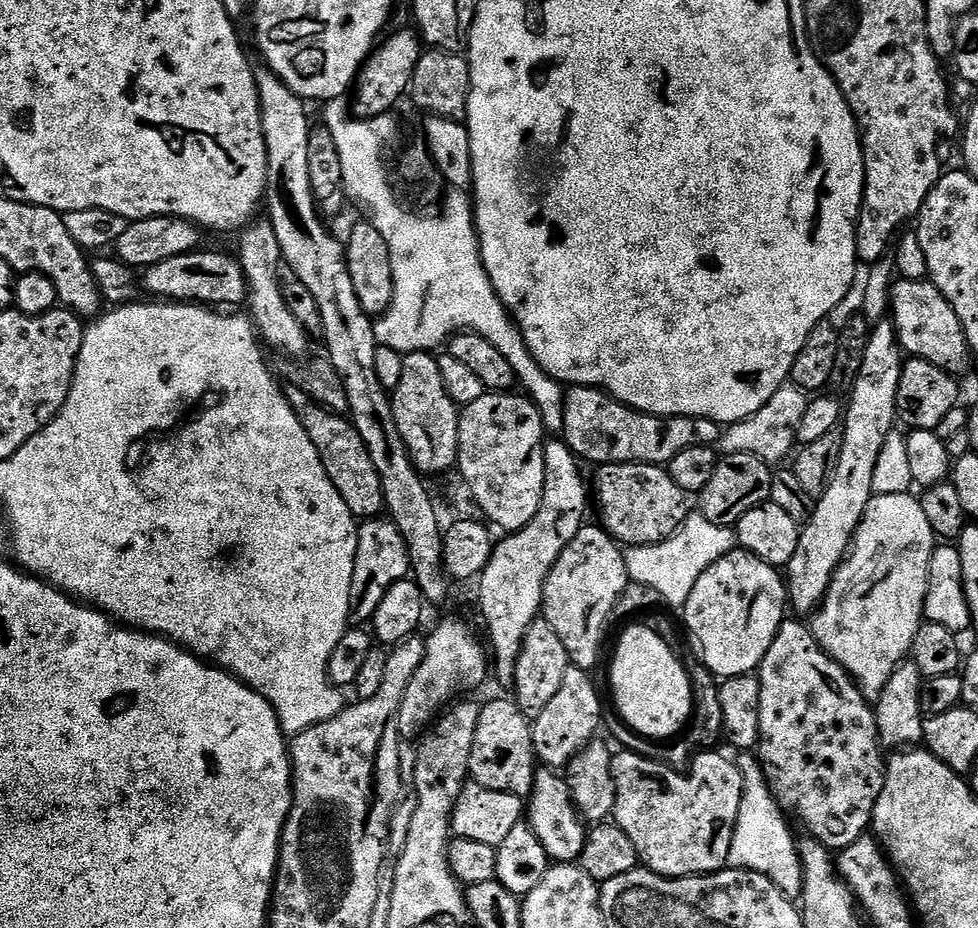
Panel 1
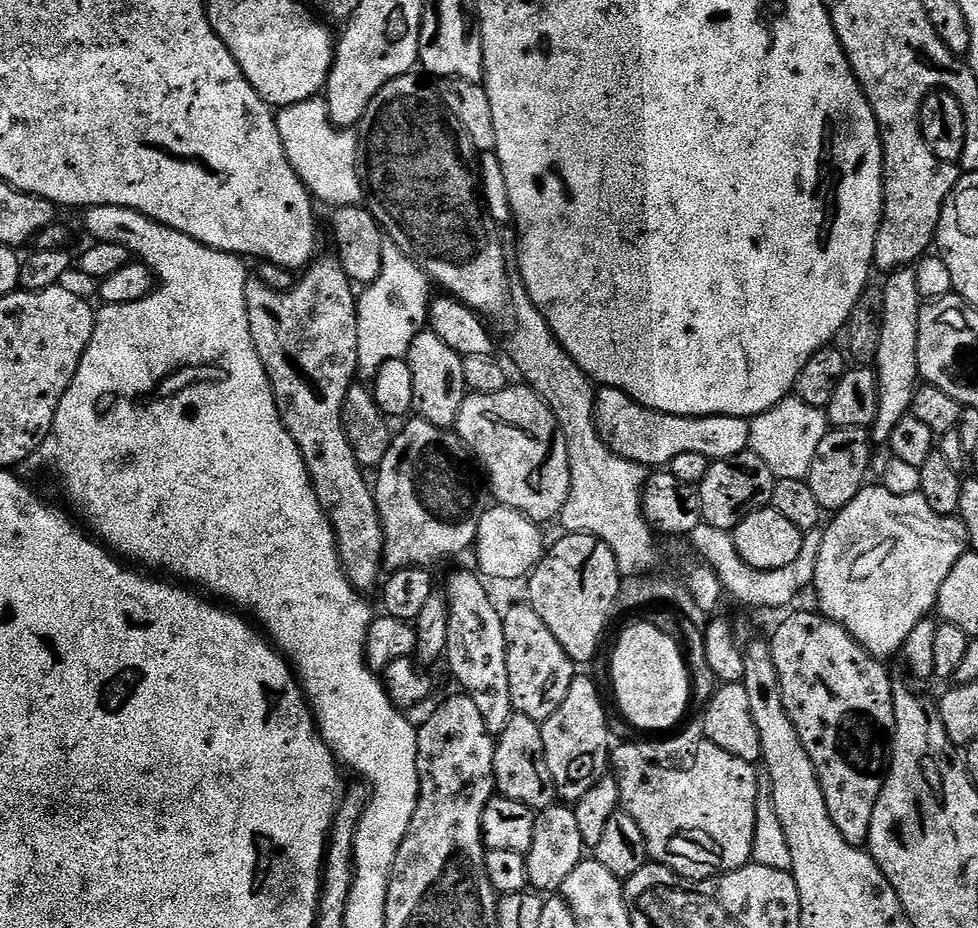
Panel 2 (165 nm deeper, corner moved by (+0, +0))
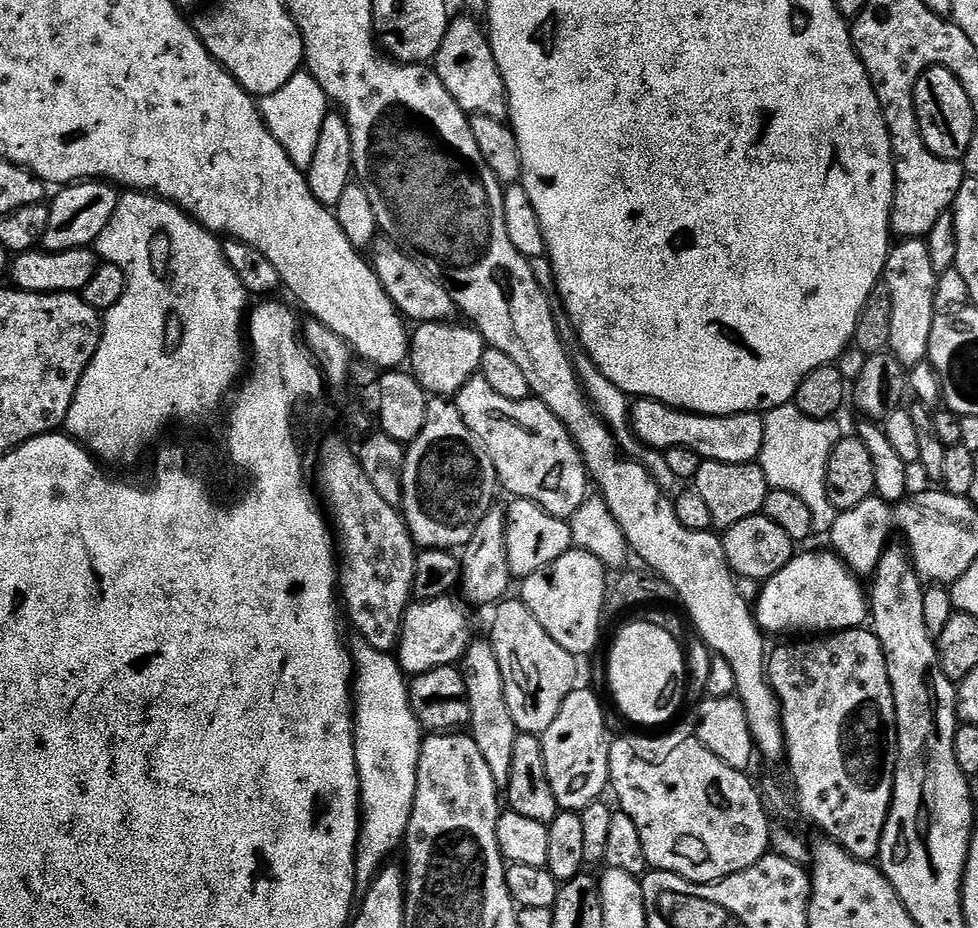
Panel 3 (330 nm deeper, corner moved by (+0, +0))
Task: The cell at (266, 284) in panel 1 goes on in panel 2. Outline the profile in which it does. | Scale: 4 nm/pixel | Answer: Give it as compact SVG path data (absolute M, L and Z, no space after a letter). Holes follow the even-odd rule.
M332 264L328 276L332 285L328 296L303 296L300 290L280 292L270 289L259 278L249 279L246 286L246 310L250 318L250 338L254 338L254 350L262 358L262 366L268 375L272 393L276 395L276 405L280 411L280 421L284 429L294 438L302 458L306 462L308 477L316 487L316 497L322 510L328 515L332 529L336 531L336 545L340 551L340 561L346 578L361 594L369 594L381 587L384 567L384 531L380 515L376 509L373 489L364 481L365 469L354 458L344 429L344 403L348 391L360 372L358 362L358 314L356 313L357 293L342 266Z

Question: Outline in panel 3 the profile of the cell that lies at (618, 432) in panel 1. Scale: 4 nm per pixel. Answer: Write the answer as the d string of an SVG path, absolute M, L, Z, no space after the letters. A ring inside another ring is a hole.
M637 399L632 404L632 433L648 448L667 450L686 446L705 460L750 464L760 459L764 442L764 416L743 412L737 416L701 416L699 412L686 412L671 408L657 400Z

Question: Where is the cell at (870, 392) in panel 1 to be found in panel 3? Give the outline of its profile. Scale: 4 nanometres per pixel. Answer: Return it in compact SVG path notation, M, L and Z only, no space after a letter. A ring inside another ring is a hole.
M901 239L899 243L889 251L882 280L887 284L892 299L890 351L893 356L900 359L905 369L911 370L916 365L925 363L928 358L930 332L934 330L934 318L938 314L936 310L938 274L930 262L927 239Z

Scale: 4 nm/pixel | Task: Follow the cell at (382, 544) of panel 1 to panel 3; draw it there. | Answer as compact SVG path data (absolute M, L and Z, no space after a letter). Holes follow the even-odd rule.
M429 399L428 414L422 434L404 453L402 515L421 549L460 550L474 538L478 522L497 503L494 462L451 399Z

